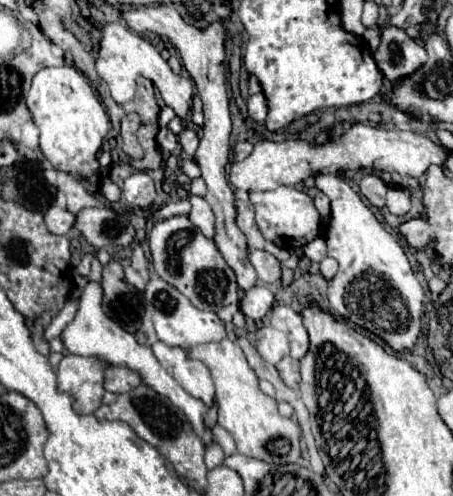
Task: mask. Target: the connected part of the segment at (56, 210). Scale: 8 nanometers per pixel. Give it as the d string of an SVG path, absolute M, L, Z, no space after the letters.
M53 205L47 213L45 213L45 223L47 223L47 229L55 235L67 235L73 225L75 225L75 217L67 211L67 209L61 209L57 205Z

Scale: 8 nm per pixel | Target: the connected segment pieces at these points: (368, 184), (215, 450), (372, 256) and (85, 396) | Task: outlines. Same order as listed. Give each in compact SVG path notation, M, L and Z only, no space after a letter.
M367 175L361 179L359 183L361 193L375 205L375 207L383 207L385 205L385 193L387 193L387 183L383 179L379 179L377 175Z
M211 443L211 445L207 447L207 453L205 453L205 465L207 465L209 469L213 469L213 467L221 465L223 459L225 459L223 449L221 449L217 443Z
M317 175L315 177L317 189L321 189L331 199L331 221L327 231L327 249L329 257L339 261L337 275L329 281L329 303L337 315L343 319L371 331L373 335L381 337L395 353L413 351L417 337L421 333L421 313L423 313L423 289L415 279L415 273L405 257L403 247L399 241L383 229L377 221L373 211L361 201L361 197L343 181L341 175Z
M65 355L59 363L59 391L75 399L77 413L93 413L101 407L103 369L107 363L99 357Z

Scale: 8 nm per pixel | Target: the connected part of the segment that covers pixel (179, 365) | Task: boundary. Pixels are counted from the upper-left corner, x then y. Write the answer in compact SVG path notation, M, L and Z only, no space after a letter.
M155 341L151 349L163 369L167 369L191 397L201 399L207 407L213 405L215 387L209 369L201 361L187 359L187 353L181 347L169 347L161 341Z

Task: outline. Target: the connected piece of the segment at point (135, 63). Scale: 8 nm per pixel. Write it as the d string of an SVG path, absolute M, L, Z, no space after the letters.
M105 23L101 27L101 41L99 41L99 53L97 53L97 61L95 61L95 69L99 73L99 77L109 85L111 97L117 103L129 103L129 99L133 97L133 87L139 75L147 77L153 81L153 85L157 85L163 101L167 107L171 107L175 111L175 115L183 121L185 115L191 109L191 99L193 99L193 85L191 79L183 77L183 75L175 75L169 67L167 61L163 61L163 57L159 55L159 51L141 35L129 31L123 23Z

